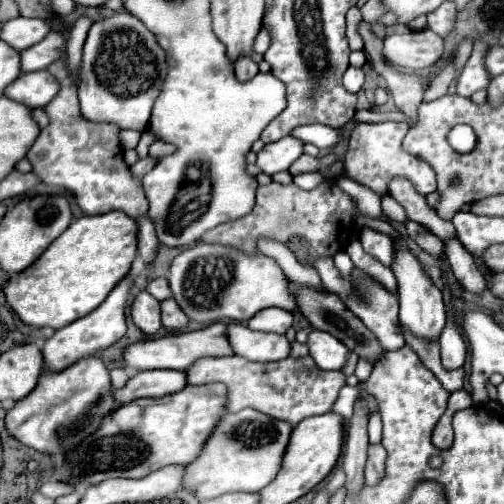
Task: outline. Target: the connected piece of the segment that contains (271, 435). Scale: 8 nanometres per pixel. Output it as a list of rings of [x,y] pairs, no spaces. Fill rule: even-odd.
[[[243,409],[239,413],[223,415],[223,421],[215,427],[201,455],[187,465],[183,485],[197,499],[213,499],[223,493],[255,493],[269,485],[281,469],[283,455],[291,437],[293,425],[271,419],[255,409]]]

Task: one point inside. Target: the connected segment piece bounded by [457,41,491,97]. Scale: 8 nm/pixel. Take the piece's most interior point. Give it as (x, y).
(474, 76)

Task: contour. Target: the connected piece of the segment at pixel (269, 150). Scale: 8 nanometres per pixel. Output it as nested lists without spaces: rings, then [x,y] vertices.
[[[283,137],[275,143],[269,143],[259,151],[257,155],[257,165],[263,173],[275,175],[279,171],[287,171],[297,157],[303,155],[303,141],[297,137]]]

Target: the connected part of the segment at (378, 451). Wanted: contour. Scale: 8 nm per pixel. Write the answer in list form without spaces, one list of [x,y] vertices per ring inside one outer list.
[[[371,445],[369,447],[367,467],[365,467],[367,485],[377,485],[383,479],[383,475],[385,475],[385,459],[387,459],[387,451],[383,449],[383,445]]]

